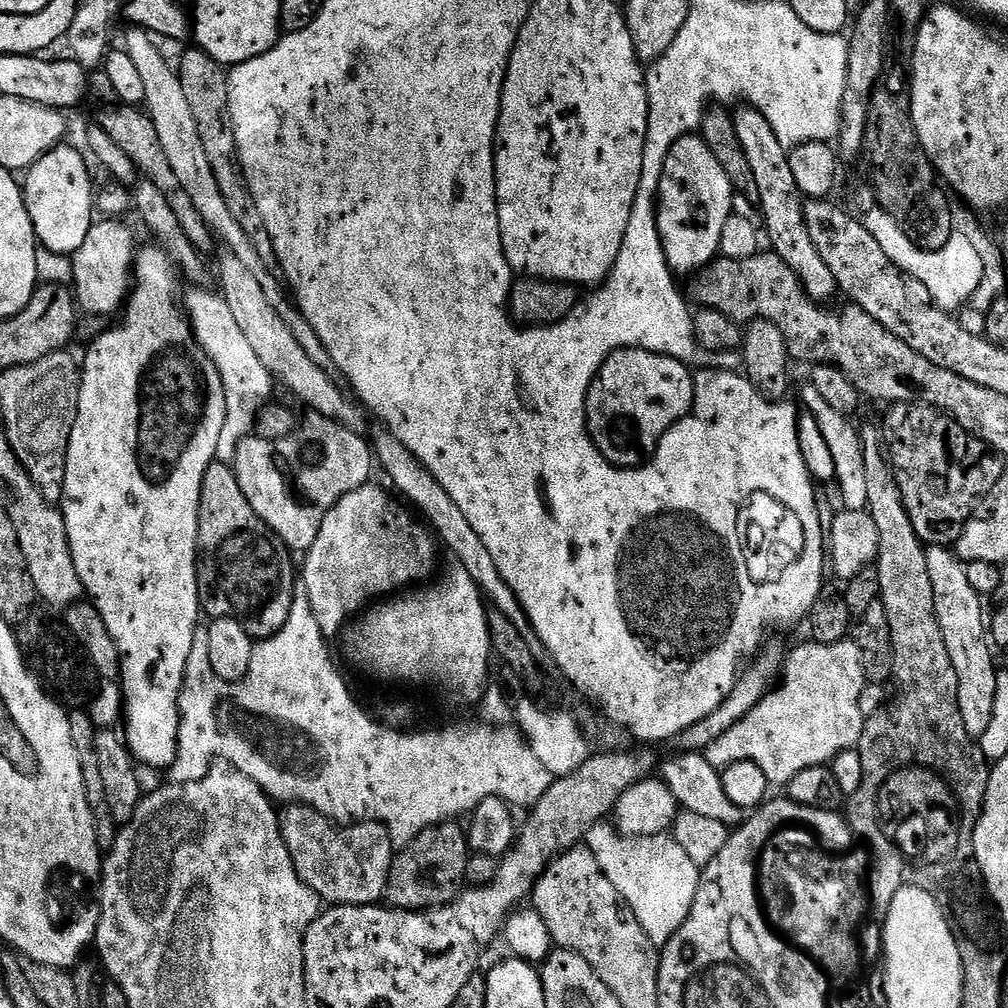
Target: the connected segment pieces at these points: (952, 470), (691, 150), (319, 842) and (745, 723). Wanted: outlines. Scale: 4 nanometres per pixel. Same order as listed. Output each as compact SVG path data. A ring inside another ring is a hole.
M892 404L889 409L882 435L906 514L925 545L955 545L964 523L1005 472L1005 461L929 404Z
M699 135L683 136L670 146L662 170L656 221L668 266L673 273L688 278L717 259L722 226L726 226L726 218L734 212L732 196L734 189L726 170L722 170L718 158L710 154L710 146L706 146Z
M288 804L285 809L279 813L280 829L286 850L290 850L290 862L294 862L298 878L302 878L325 905L379 905L384 900L394 855L394 845L384 824L337 824L305 804Z
M845 638L836 644L807 643L787 653L782 679L771 692L765 694L762 702L758 702L758 706L754 706L746 718L730 726L730 730L726 730L718 742L709 746L706 755L710 766L723 770L734 762L754 762L758 770L766 774L769 785L787 786L798 770L819 764L827 765L839 752L859 745L866 719L860 709L859 699L866 685L866 677L855 639Z

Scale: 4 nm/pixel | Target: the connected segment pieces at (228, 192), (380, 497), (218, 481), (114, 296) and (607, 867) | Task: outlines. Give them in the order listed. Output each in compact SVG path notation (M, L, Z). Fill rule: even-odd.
M189 47L189 52L178 63L182 90L186 93L186 102L190 102L190 111L194 114L194 122L198 122L198 139L202 141L202 151L210 162L210 170L214 170L214 179L218 181L218 190L222 190L222 198L226 198L226 206L230 214L238 221L238 226L246 233L246 238L258 250L258 258L272 266L276 264L274 242L270 238L270 230L266 230L266 218L262 218L262 210L258 210L258 202L254 202L254 194L244 174L244 165L238 154L238 141L234 138L233 120L230 118L230 90L228 89L228 72L225 65L219 64L210 54L201 48Z
M369 482L346 494L322 518L322 530L303 557L302 590L310 598L318 630L325 638L339 637L349 621L373 602L433 579L438 549L435 535L385 488Z
M214 462L202 478L202 494L198 510L198 538L196 539L196 581L200 591L200 606L205 617L212 620L232 618L257 641L268 640L290 618L290 606L298 591L298 568L292 565L293 553L254 514L242 486L238 486L236 470L232 464Z
M100 220L93 223L88 235L78 251L73 254L74 280L72 290L79 309L88 312L94 318L105 318L116 311L119 313L125 305L132 286L132 273L135 265L135 253L138 244L134 242L131 230L120 220Z
M601 822L595 824L588 831L586 847L598 858L598 866L614 882L614 890L622 894L622 898L634 910L634 918L646 930L646 934L657 946L667 944L670 937L684 924L684 919L690 914L690 906L694 902L694 894L698 890L701 869L694 866L686 858L686 850L678 846L678 842L671 835L662 836L622 836L611 823Z

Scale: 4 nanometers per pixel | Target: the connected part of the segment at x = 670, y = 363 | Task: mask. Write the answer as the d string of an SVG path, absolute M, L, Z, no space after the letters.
M623 348L610 354L600 373L592 379L586 402L588 433L596 449L617 468L641 467L656 451L660 439L692 409L695 385L693 369L680 360L641 348Z

